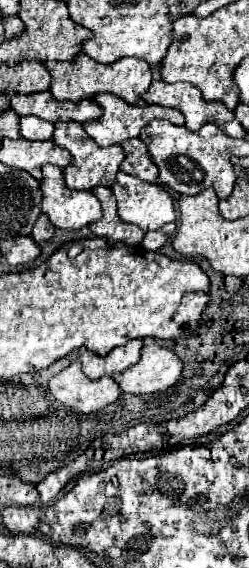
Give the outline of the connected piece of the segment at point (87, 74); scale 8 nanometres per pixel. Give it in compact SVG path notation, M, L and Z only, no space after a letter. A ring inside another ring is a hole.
M79 53L79 57L73 57L71 61L49 61L47 69L53 77L51 91L57 101L81 101L83 97L91 99L95 93L113 93L135 107L147 105L141 95L151 85L151 69L149 69L149 63L143 59L125 57L115 63L103 65L103 63L93 61L85 53Z

